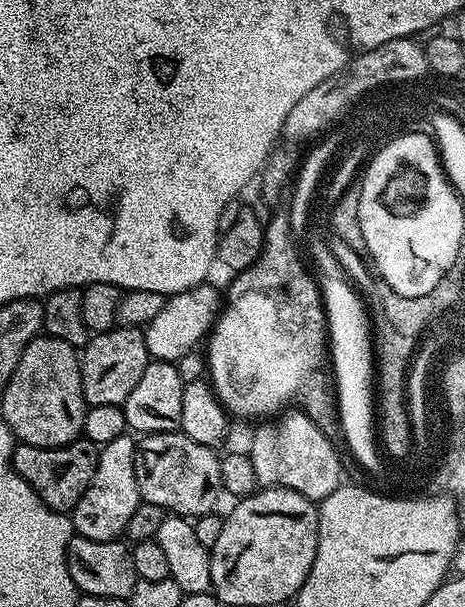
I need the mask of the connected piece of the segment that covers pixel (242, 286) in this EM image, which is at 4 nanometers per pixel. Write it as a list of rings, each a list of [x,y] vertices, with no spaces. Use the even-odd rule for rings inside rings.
[[[270,233],[270,249],[274,249],[274,253],[266,253],[266,257],[258,257],[262,265],[266,265],[266,277],[258,277],[258,269],[262,269],[262,265],[251,265],[254,273],[243,269],[235,276],[238,278],[231,283],[230,294],[227,297],[225,294],[224,304],[208,337],[208,346],[210,345],[208,377],[219,401],[235,418],[238,416],[266,419],[277,414],[283,407],[289,406],[286,404],[290,400],[293,402],[298,392],[296,383],[298,369],[306,365],[306,361],[302,361],[306,353],[298,353],[298,349],[306,349],[306,337],[318,337],[318,341],[325,345],[328,341],[327,314],[319,282],[313,281],[308,271],[302,266],[299,250],[290,253],[291,246],[286,245],[286,237],[282,237],[282,233],[278,233],[278,237]],[[282,261],[290,261],[292,275],[298,277],[296,283],[290,283],[290,277],[278,277],[278,273],[274,273],[274,269],[278,269]]]

